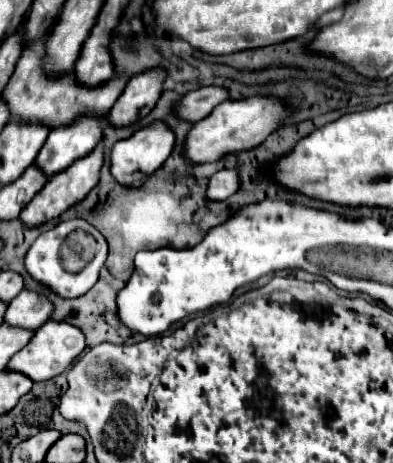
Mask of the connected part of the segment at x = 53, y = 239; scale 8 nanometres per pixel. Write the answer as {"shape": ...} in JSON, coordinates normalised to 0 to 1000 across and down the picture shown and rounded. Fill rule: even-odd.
{"shape":[[[183,473],[183,477],[163,477],[163,482],[148,482],[142,490],[132,490],[122,503],[107,503],[87,525],[81,533],[71,538],[71,551],[61,555],[61,577],[71,585],[71,594],[97,607],[102,616],[122,620],[127,629],[137,629],[148,641],[163,641],[163,646],[188,646],[188,641],[204,641],[214,633],[224,633],[234,624],[234,616],[249,607],[249,590],[270,564],[270,551],[275,551],[275,525],[270,516],[260,512],[260,503],[249,503],[234,486],[224,486],[214,473]],[[193,490],[214,490],[214,499],[234,499],[234,508],[244,508],[244,521],[249,529],[260,533],[249,542],[249,555],[234,559],[234,568],[224,568],[224,577],[214,577],[204,590],[173,590],[158,581],[153,572],[153,559],[148,559],[148,538],[153,538],[153,525],[163,516],[163,508],[173,508],[173,499],[188,499]]]}

